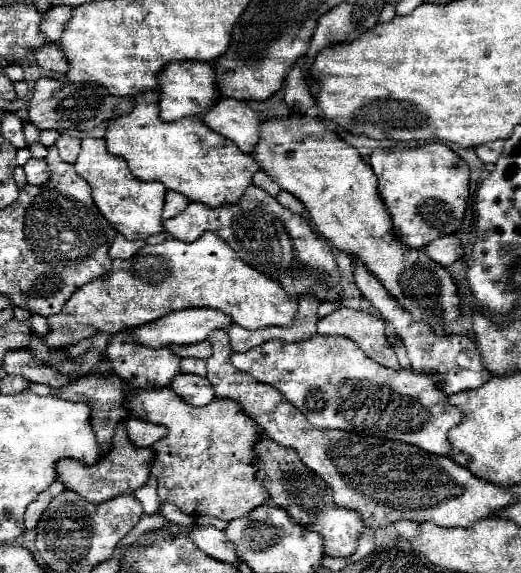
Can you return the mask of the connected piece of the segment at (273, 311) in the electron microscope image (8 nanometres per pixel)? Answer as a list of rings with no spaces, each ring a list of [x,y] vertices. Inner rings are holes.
[[[205,233],[201,239],[193,243],[181,243],[177,239],[167,239],[159,245],[145,245],[133,259],[127,261],[113,261],[113,267],[105,279],[95,279],[93,283],[87,283],[85,287],[77,289],[73,297],[65,303],[63,311],[47,317],[51,331],[43,337],[43,343],[49,349],[61,349],[79,343],[85,337],[93,337],[95,333],[107,333],[115,335],[123,329],[133,329],[145,323],[151,323],[155,319],[161,319],[163,315],[171,311],[191,309],[191,307],[209,307],[223,311],[231,317],[233,323],[241,325],[243,329],[263,329],[263,327],[289,327],[293,323],[293,317],[297,313],[297,301],[293,295],[287,295],[287,291],[267,275],[261,275],[247,263],[241,263],[237,259],[237,253],[219,239],[219,235]]]

